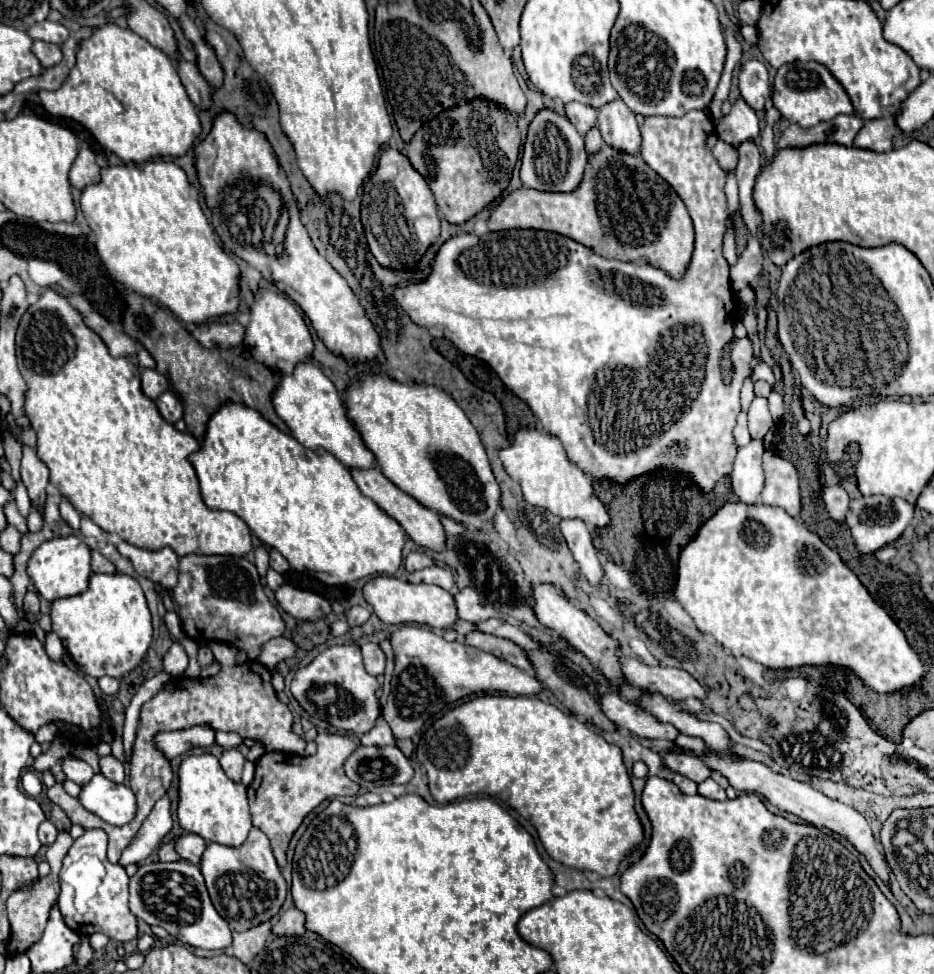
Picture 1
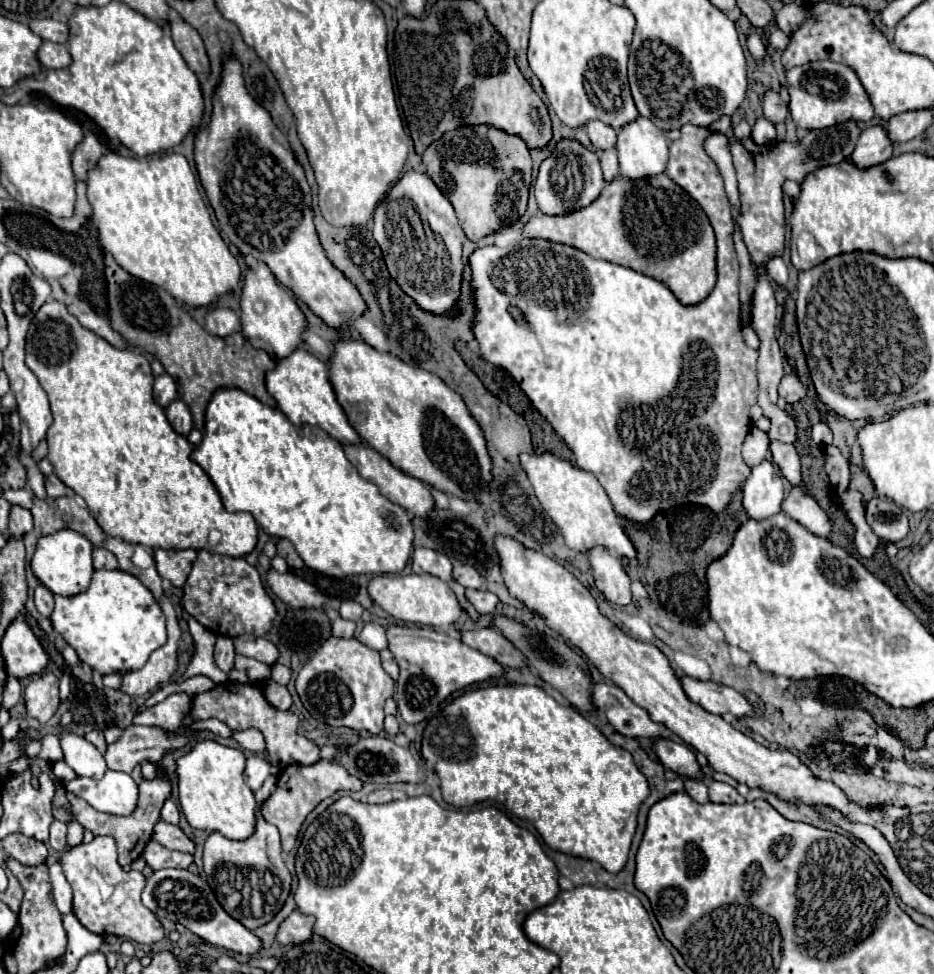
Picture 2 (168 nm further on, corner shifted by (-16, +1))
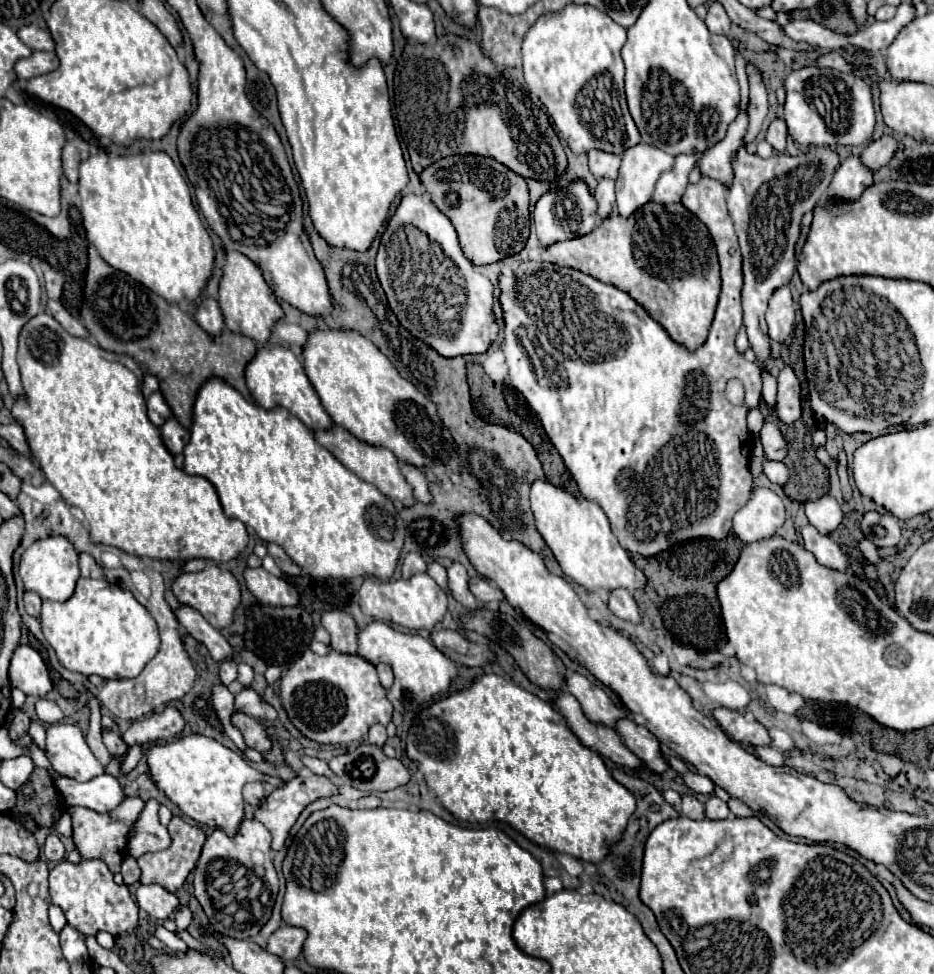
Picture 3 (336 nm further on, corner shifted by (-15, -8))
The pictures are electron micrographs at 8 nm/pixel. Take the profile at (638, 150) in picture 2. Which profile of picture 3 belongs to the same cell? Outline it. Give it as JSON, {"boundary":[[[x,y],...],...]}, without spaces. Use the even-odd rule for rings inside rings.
{"boundary":[[[643,143],[643,145],[635,145],[635,149],[627,149],[627,153],[623,153],[623,159],[621,159],[619,177],[615,181],[619,215],[621,217],[629,217],[637,209],[641,209],[645,203],[649,203],[659,175],[669,171],[673,165],[675,165],[673,157],[669,153],[665,153],[665,151],[661,151],[661,149],[655,149],[653,145],[645,145]]]}

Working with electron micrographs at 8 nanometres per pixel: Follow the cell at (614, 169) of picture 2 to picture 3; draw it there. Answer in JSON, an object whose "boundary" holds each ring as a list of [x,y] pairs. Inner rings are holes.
{"boundary":[[[599,179],[599,185],[595,189],[595,201],[597,201],[597,215],[601,219],[607,219],[615,213],[615,183],[607,179]]]}

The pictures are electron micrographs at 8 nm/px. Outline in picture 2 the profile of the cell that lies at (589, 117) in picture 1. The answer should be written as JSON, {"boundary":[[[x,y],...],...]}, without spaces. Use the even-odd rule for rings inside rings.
{"boundary":[[[590,120],[586,124],[586,130],[588,130],[588,136],[590,136],[596,150],[616,146],[616,130],[612,126],[604,124],[602,120]]]}

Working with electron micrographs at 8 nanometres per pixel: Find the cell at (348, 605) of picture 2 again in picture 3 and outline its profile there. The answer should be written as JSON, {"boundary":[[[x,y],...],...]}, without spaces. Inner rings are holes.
{"boundary":[[[327,611],[321,615],[321,625],[331,635],[331,649],[337,653],[357,653],[357,625],[343,611]]]}

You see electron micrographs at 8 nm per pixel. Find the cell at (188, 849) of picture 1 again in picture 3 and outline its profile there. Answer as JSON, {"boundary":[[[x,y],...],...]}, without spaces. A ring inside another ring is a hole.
{"boundary":[[[149,799],[127,835],[127,853],[135,859],[139,859],[143,853],[161,851],[171,845],[167,829],[159,823],[157,809],[159,803],[155,799]]]}

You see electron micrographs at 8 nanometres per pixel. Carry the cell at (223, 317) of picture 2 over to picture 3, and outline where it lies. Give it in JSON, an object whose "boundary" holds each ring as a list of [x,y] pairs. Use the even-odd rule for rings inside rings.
{"boundary":[[[213,297],[203,299],[203,303],[195,311],[195,319],[201,325],[201,329],[205,329],[207,333],[221,333],[225,327],[221,309]]]}

